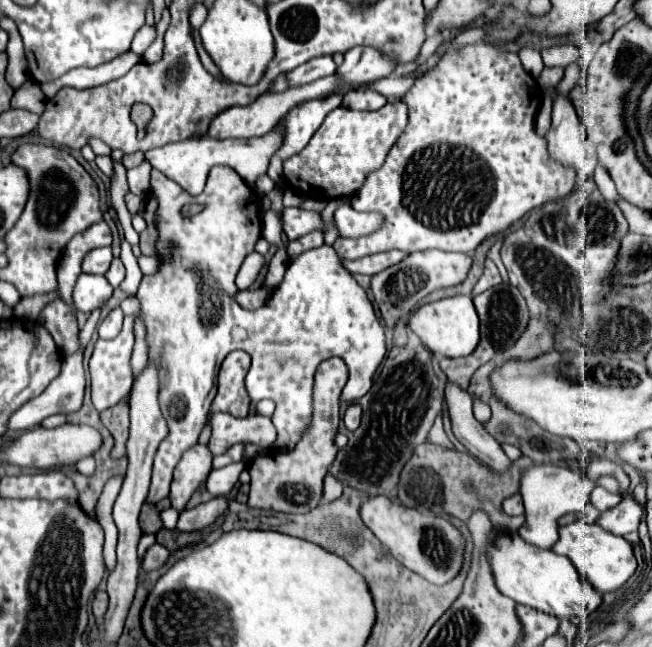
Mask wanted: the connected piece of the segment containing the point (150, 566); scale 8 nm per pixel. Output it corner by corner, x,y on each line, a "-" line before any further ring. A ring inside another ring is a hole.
152,545
150,549
148,549
148,553
146,553
146,557
142,559
142,569
144,571
154,571
154,569
160,569
164,563
166,563
166,559
168,559
168,549
166,547
162,547
162,545

